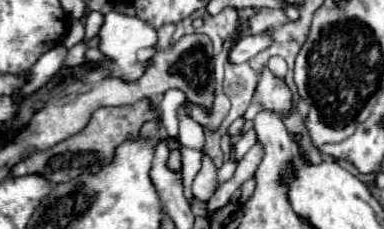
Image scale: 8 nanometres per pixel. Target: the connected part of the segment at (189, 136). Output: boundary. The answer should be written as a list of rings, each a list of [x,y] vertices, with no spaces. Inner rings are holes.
[[[179,107],[177,119],[179,119],[179,141],[181,141],[181,145],[197,149],[203,153],[203,147],[205,147],[203,127],[187,115],[185,107]]]

